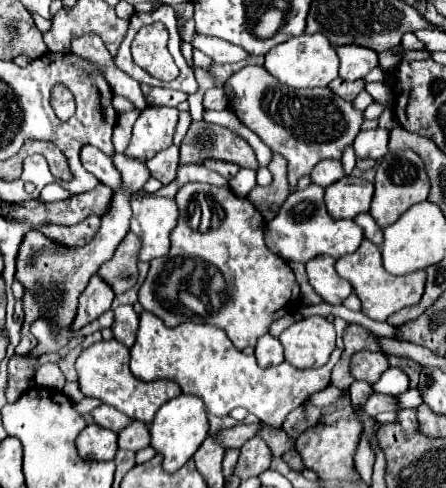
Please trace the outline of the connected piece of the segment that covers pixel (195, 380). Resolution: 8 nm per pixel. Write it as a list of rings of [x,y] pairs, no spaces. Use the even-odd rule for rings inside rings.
[[[143,310],[139,318],[137,340],[131,346],[131,372],[135,378],[143,382],[171,378],[185,394],[203,398],[209,414],[227,416],[233,408],[243,406],[273,428],[281,428],[287,414],[301,406],[307,396],[329,386],[331,370],[341,358],[341,350],[333,350],[329,362],[321,368],[299,370],[289,362],[281,362],[273,368],[261,368],[255,356],[239,352],[221,328],[195,322],[183,322],[175,328],[167,328],[161,318],[147,310]]]

